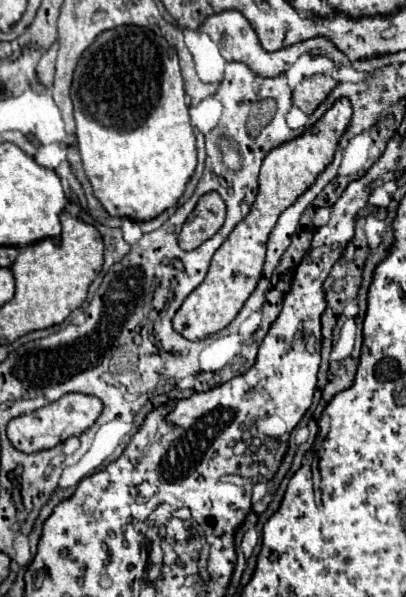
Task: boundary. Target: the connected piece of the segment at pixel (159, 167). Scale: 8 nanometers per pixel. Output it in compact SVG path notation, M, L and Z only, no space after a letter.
M120 26L102 32L80 56L72 78L76 140L94 196L110 216L152 220L176 206L196 168L196 136L190 124L176 50L150 28Z

